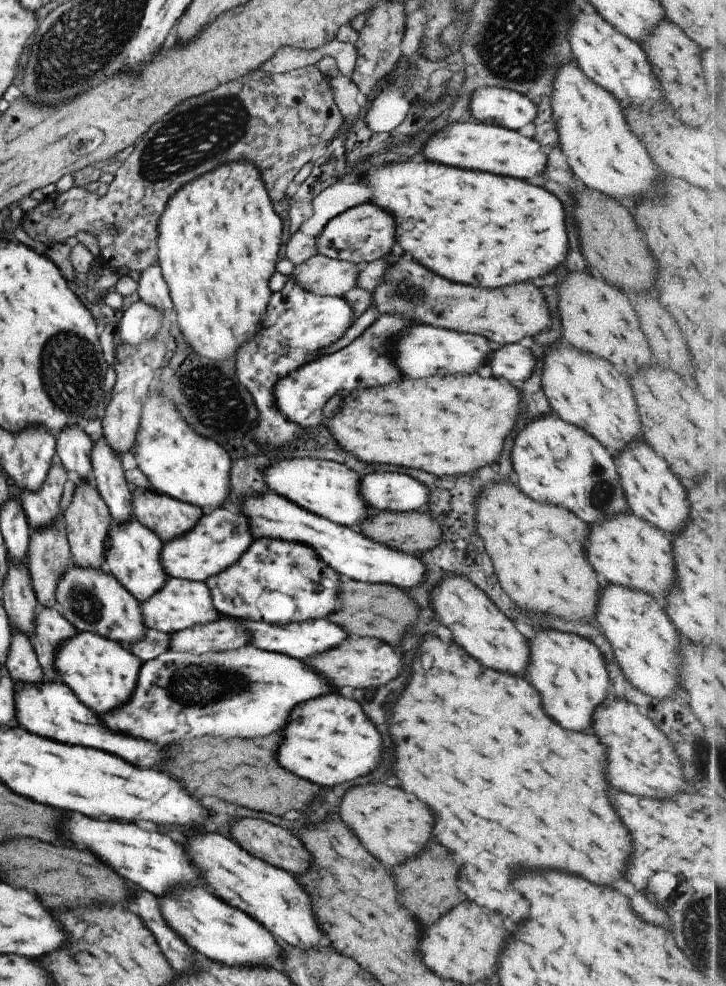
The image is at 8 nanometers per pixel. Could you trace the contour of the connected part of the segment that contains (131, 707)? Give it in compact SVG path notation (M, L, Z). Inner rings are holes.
M248 645L236 650L204 653L197 655L191 652L166 651L160 656L143 663L139 670L136 688L132 698L110 710L106 714L98 714L102 724L106 724L114 732L126 732L136 736L138 740L156 742L156 744L172 744L182 740L192 740L200 736L266 736L274 732L282 732L294 706L318 698L322 694L330 694L333 688L318 672L314 672L308 664L291 656L265 651Z

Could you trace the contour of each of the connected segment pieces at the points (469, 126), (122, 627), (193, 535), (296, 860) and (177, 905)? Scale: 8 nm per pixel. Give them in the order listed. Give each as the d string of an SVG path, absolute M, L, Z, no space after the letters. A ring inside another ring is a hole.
M458 120L456 124L438 132L426 144L424 156L440 164L478 172L506 174L524 181L530 180L532 176L540 176L546 168L546 154L540 150L538 142L516 130L472 120Z
M71 563L62 574L55 594L56 608L77 631L94 632L98 636L122 644L136 644L144 638L147 626L142 618L140 602L110 572L98 568L82 568Z
M219 507L212 514L202 515L190 532L170 542L162 542L160 562L169 577L205 582L210 576L219 575L222 570L238 562L253 539L248 518L242 511Z
M250 816L236 818L236 820L232 820L230 834L238 840L238 844L246 852L254 854L256 858L262 858L264 862L270 862L272 866L278 864L278 868L294 874L295 877L298 874L304 874L312 866L312 862L314 861L310 852L304 848L304 844L292 835L290 831L281 826L270 824L270 822L262 820L262 818L250 818Z
M202 886L178 890L170 896L160 898L160 904L162 904L162 916L166 918L168 926L176 930L192 948L196 948L214 962L238 968L242 968L242 964L256 968L272 968L274 960L282 960L283 944L262 924L242 914L242 910L226 906L226 902L216 898Z

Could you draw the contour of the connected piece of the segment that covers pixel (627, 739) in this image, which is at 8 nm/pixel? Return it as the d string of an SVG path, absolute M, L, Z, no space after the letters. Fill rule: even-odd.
M609 695L592 710L592 733L594 733L602 746L606 747L608 756L608 780L614 788L624 790L628 794L646 796L666 800L680 792L693 792L696 788L694 782L688 782L682 772L682 761L674 746L654 722L642 714L633 702L624 698Z

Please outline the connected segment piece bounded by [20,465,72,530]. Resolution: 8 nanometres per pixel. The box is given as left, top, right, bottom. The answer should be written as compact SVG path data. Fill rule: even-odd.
M52 465L40 490L22 490L21 504L31 528L50 528L60 520L60 516L64 517L60 500L70 477L71 473L64 466Z

